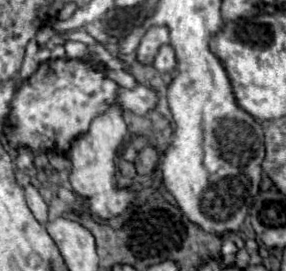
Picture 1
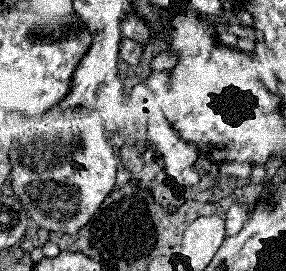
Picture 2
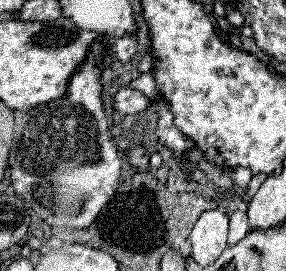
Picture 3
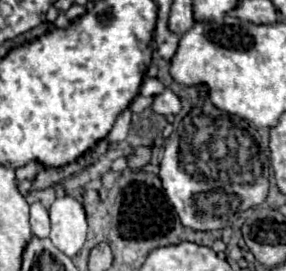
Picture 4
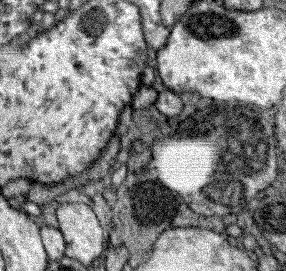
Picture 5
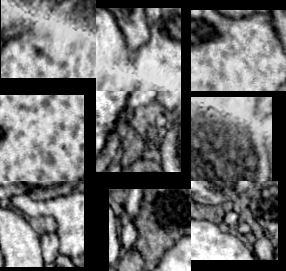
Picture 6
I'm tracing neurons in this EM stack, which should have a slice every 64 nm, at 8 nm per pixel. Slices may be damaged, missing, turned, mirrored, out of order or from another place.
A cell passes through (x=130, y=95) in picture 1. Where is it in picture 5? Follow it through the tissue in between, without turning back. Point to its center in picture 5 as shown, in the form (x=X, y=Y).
(x=169, y=104)

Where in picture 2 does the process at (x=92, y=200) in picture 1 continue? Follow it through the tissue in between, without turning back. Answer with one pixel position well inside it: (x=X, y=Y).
(x=178, y=156)

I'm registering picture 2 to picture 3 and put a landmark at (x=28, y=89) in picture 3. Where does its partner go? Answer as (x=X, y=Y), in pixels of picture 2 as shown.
(x=39, y=90)

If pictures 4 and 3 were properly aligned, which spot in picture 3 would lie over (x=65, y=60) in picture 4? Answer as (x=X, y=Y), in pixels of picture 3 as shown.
(x=233, y=71)

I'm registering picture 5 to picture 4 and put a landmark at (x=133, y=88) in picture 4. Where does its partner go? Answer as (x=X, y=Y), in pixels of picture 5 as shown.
(x=131, y=83)

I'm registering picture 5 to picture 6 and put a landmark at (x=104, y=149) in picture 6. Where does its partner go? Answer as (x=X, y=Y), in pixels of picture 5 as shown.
(x=109, y=155)

